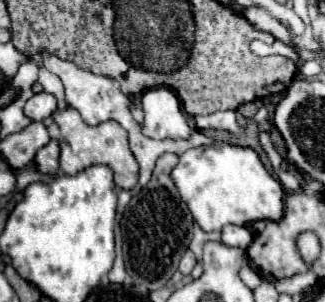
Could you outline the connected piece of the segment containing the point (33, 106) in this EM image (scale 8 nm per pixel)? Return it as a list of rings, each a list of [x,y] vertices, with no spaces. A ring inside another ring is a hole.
[[[47,92],[33,94],[25,104],[25,116],[29,116],[31,120],[45,120],[55,110],[57,110],[57,100],[55,100],[55,96],[51,96]]]

